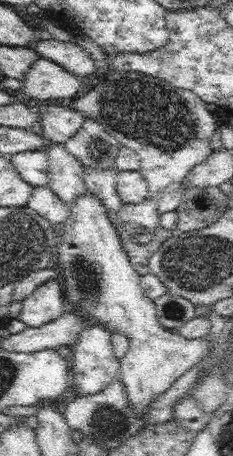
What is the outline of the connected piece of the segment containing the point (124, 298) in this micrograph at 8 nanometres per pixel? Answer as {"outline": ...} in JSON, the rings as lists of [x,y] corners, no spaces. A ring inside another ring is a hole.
{"outline":[[[84,193],[74,201],[56,249],[64,271],[60,279],[68,306],[78,309],[86,318],[96,319],[111,332],[121,333],[129,339],[118,377],[124,382],[130,408],[138,416],[143,418],[148,410],[155,412],[151,405],[154,398],[214,350],[210,340],[206,336],[186,339],[175,331],[167,330],[158,321],[154,301],[142,292],[141,275],[134,270],[124,252],[119,227],[113,225],[108,210],[92,193]]]}

